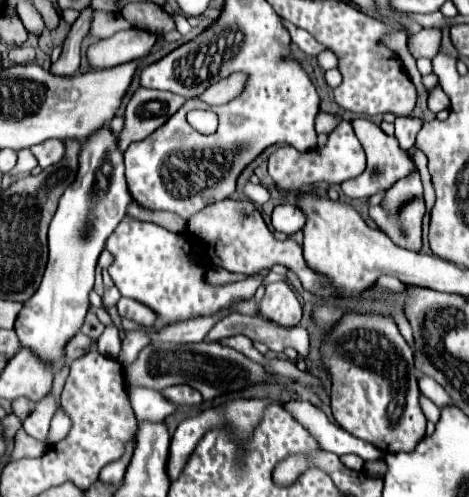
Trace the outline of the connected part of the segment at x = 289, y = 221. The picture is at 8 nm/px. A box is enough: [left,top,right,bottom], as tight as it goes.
[272,203,304,235]

